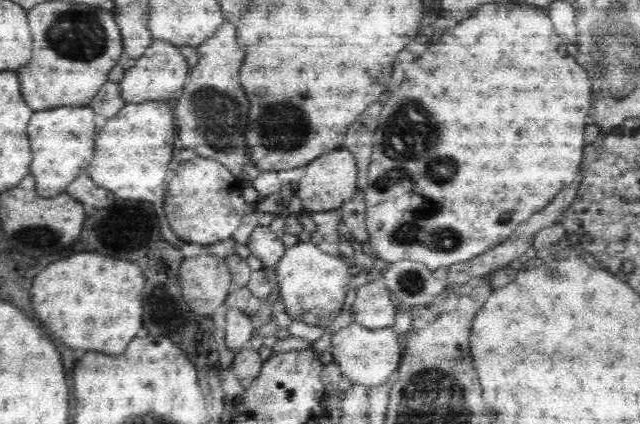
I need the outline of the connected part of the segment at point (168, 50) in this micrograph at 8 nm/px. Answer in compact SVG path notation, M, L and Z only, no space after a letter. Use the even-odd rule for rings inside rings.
M153 40L147 47L145 53L136 60L134 66L128 69L123 80L119 83L121 88L121 97L127 104L141 103L146 101L168 101L172 93L184 89L189 64L181 50L169 41Z

